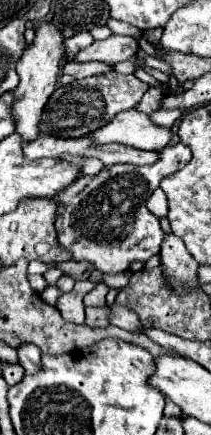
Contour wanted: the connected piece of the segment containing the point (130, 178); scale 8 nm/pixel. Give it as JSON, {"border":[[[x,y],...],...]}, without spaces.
{"border":[[[180,142],[158,152],[156,168],[116,164],[106,166],[98,176],[80,176],[68,190],[56,196],[58,242],[72,250],[74,260],[88,260],[106,274],[124,272],[134,260],[150,260],[160,252],[164,232],[160,230],[160,220],[146,208],[146,200],[160,186],[162,178],[184,168],[190,158],[190,148]]]}

